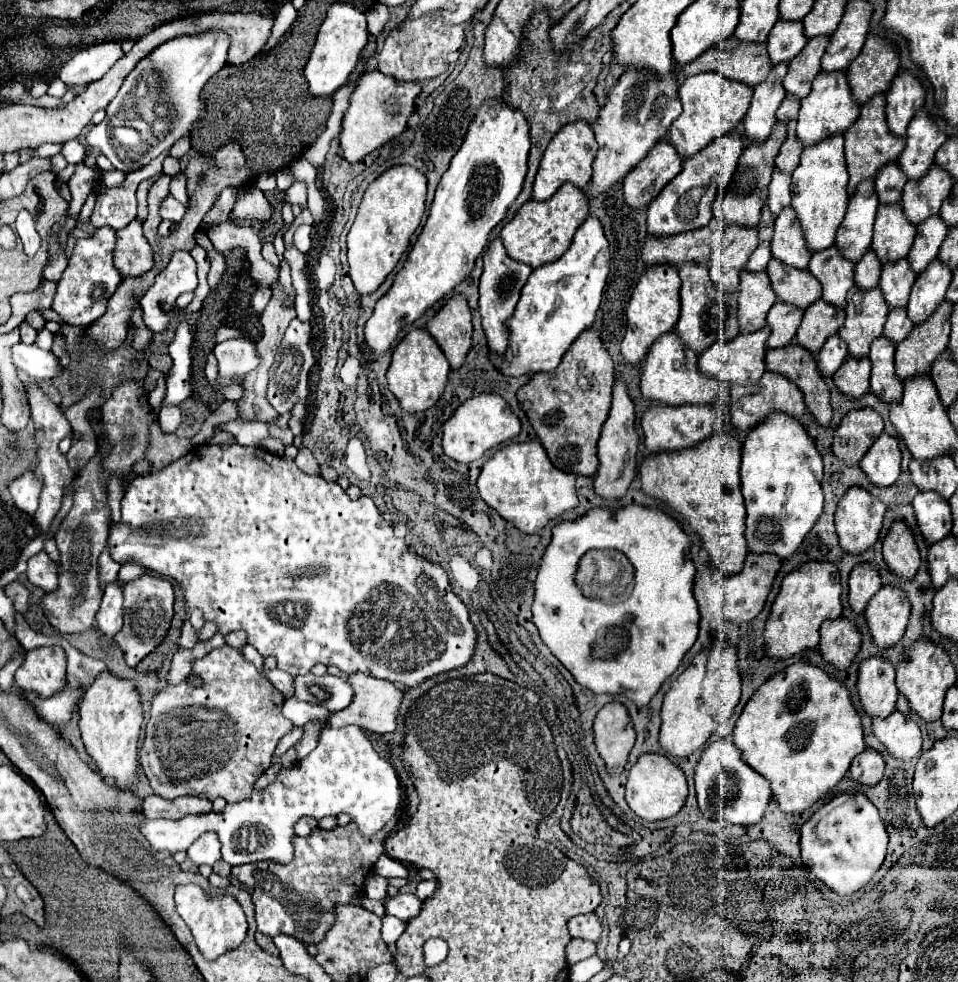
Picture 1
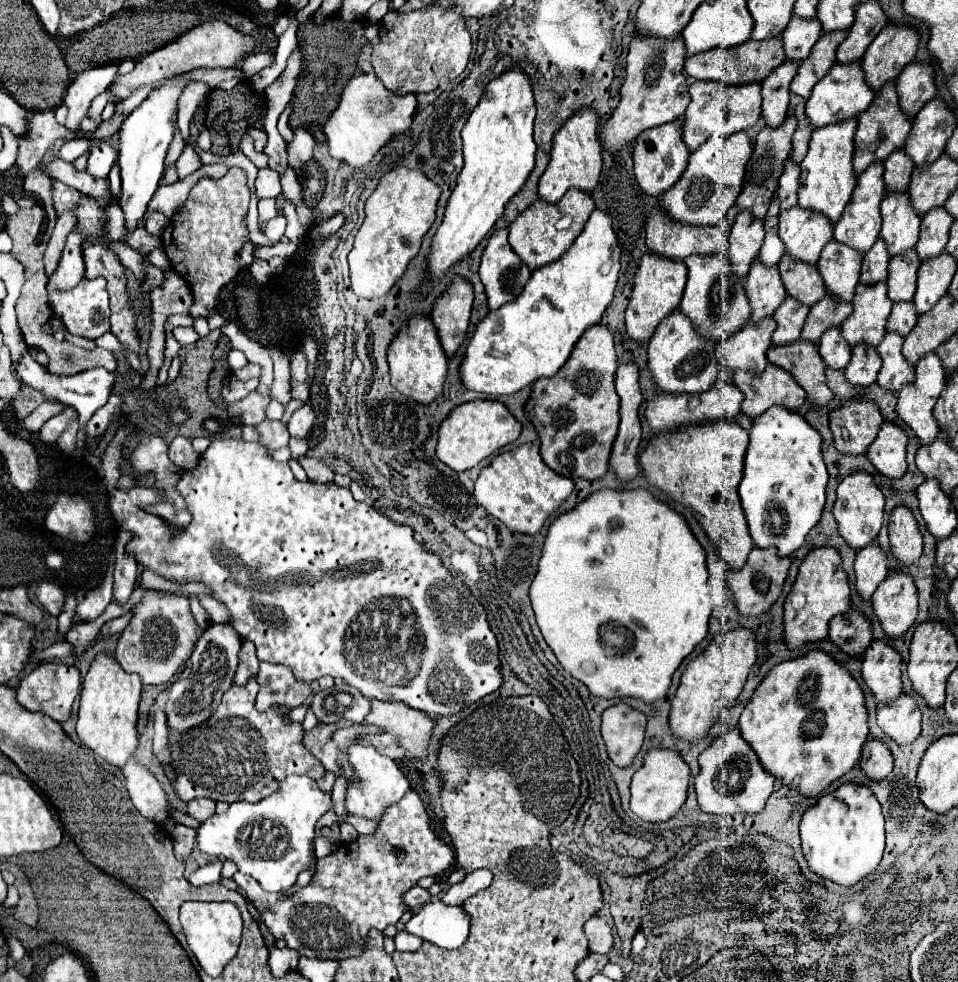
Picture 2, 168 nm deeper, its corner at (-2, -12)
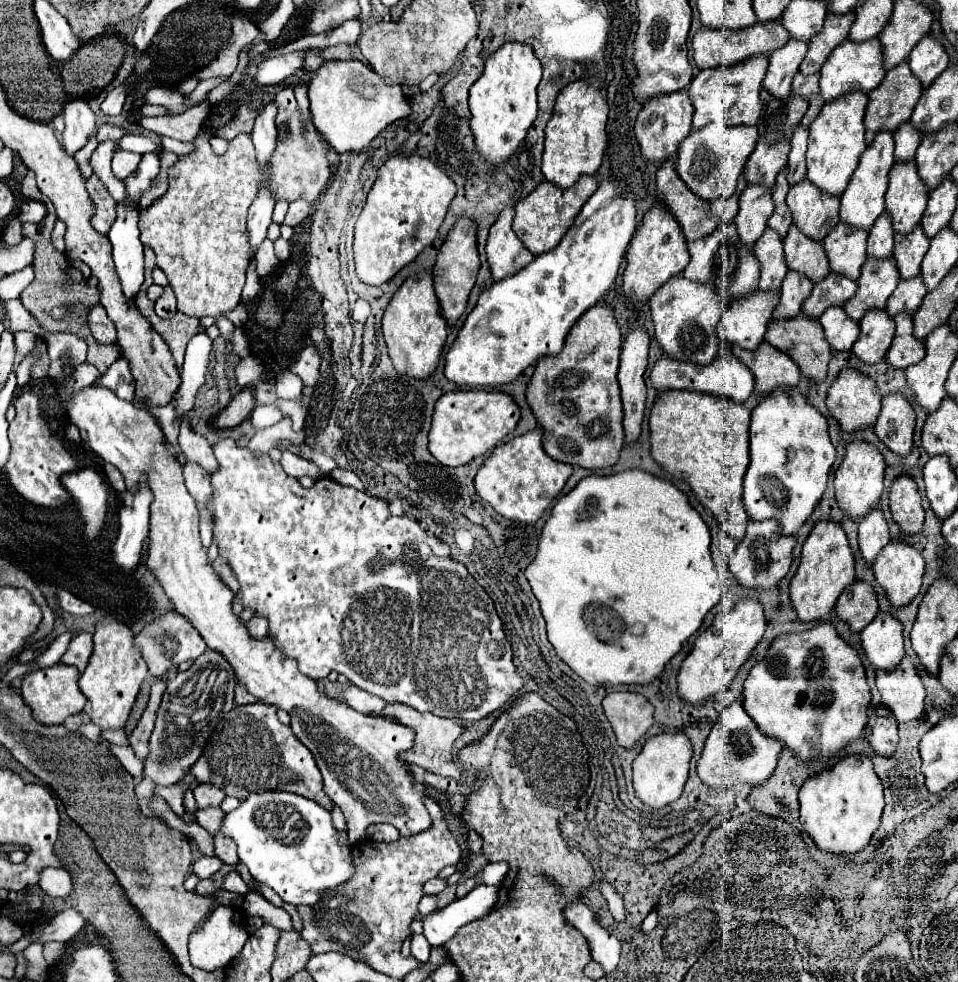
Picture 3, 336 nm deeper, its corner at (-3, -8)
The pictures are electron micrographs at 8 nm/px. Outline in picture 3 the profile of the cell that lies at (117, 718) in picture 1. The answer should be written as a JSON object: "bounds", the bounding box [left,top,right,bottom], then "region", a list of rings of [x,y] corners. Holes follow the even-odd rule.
{"bounds":[80,616,146,730],"region":[[[102,616],[94,630],[94,652],[90,662],[80,676],[80,690],[92,706],[92,722],[102,730],[124,728],[130,708],[136,700],[140,684],[146,678],[146,664],[134,642],[134,632],[128,624],[116,620],[114,616]]]}

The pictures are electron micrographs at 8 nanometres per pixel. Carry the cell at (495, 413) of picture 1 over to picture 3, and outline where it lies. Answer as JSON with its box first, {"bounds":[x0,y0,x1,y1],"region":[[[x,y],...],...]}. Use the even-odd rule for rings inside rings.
{"bounds":[428,390,520,466],"region":[[[452,390],[446,392],[444,396],[438,398],[434,406],[434,416],[432,416],[432,428],[428,434],[428,450],[430,454],[444,466],[464,466],[476,456],[482,456],[490,452],[506,434],[510,434],[520,420],[520,408],[512,400],[510,394],[500,392],[500,390]]]}

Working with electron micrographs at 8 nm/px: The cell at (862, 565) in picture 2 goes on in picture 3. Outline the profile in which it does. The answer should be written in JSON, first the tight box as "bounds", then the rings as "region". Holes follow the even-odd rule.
{"bounds":[858,504,890,564],"region":[[[876,504],[858,522],[858,542],[860,542],[860,552],[862,552],[864,560],[868,564],[872,564],[876,560],[878,550],[882,550],[882,546],[886,546],[888,540],[890,540],[888,522],[886,522],[880,506]]]}

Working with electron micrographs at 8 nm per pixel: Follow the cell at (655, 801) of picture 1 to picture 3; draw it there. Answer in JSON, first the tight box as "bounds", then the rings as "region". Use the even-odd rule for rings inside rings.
{"bounds":[634,732,692,808],"region":[[[662,732],[646,740],[642,746],[642,752],[634,760],[634,790],[636,796],[652,806],[652,808],[664,808],[670,802],[674,802],[688,780],[688,768],[690,768],[690,758],[692,758],[692,744],[690,738],[676,732]]]}

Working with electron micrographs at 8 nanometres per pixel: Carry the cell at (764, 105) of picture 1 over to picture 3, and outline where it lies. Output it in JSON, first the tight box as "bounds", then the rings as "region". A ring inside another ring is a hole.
{"bounds":[764,40,808,98],"region":[[[794,40],[786,42],[780,50],[774,50],[770,54],[770,66],[764,78],[764,88],[772,96],[782,96],[786,98],[792,88],[792,78],[798,72],[804,56],[808,50],[808,42]]]}

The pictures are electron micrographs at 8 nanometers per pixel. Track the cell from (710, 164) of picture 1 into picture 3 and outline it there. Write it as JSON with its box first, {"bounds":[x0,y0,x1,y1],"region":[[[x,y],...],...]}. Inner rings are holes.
{"bounds":[676,124,756,202],"region":[[[710,124],[698,130],[692,130],[678,148],[676,170],[680,178],[696,192],[700,198],[714,202],[716,198],[726,198],[736,192],[738,178],[744,170],[748,154],[756,146],[756,126],[718,126]]]}

